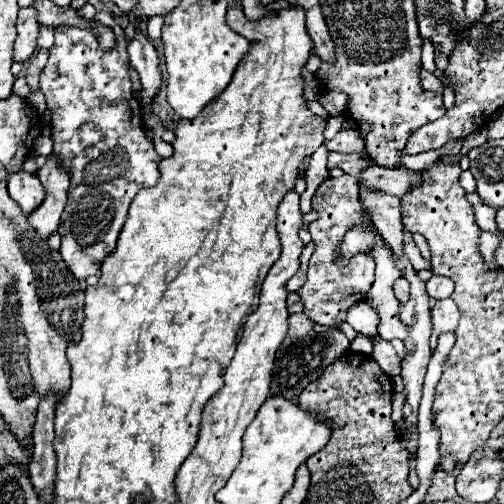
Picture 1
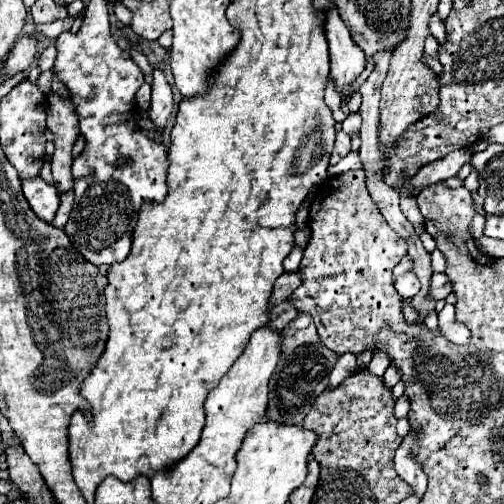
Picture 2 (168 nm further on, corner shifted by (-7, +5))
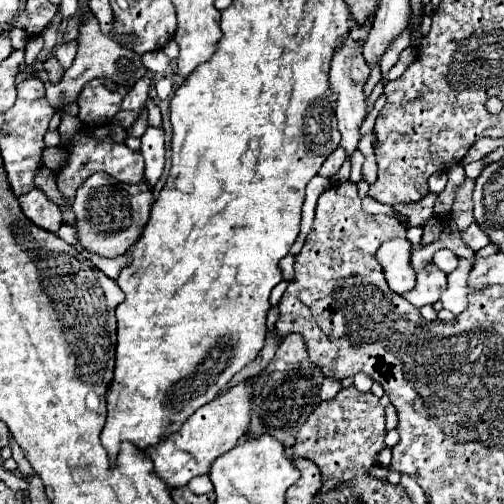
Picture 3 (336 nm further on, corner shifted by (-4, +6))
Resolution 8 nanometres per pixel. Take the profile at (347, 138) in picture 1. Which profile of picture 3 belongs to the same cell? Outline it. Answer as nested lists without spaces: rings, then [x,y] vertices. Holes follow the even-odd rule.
[[[339,146],[339,148],[337,148],[337,150],[327,158],[327,162],[321,166],[319,174],[321,174],[321,176],[327,176],[327,178],[335,176],[335,172],[337,172],[339,166],[343,164],[343,160],[345,160],[345,150]]]

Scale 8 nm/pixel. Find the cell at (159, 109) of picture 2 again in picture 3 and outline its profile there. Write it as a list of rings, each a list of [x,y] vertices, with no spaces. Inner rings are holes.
[[[147,126],[141,136],[141,154],[145,158],[145,182],[155,186],[165,164],[165,132],[163,128]]]

